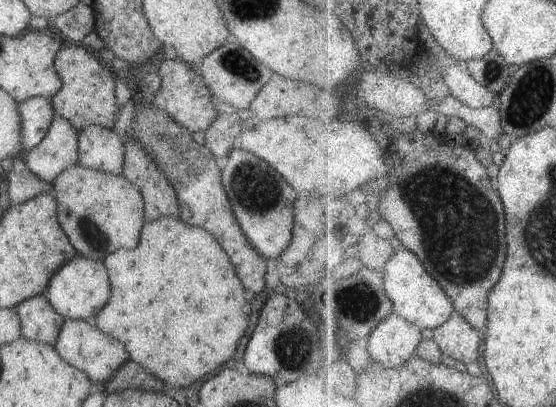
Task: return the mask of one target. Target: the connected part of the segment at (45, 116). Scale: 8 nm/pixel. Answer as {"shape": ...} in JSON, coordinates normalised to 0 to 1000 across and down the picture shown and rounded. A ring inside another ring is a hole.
{"shape":[[[56,238],[32,253],[31,265],[41,378],[77,344],[99,280],[90,238]]]}

